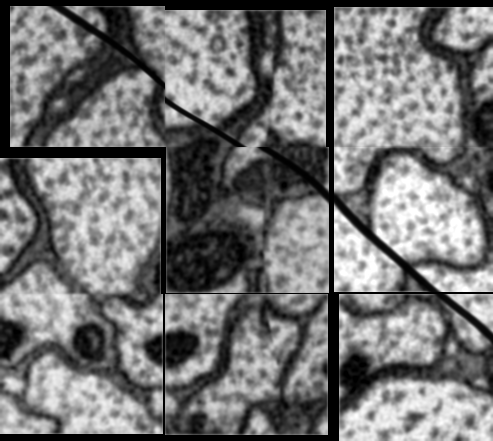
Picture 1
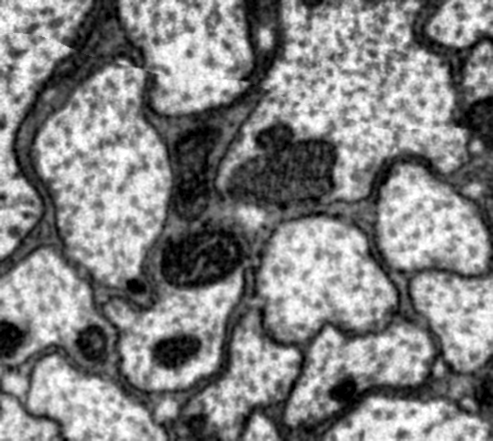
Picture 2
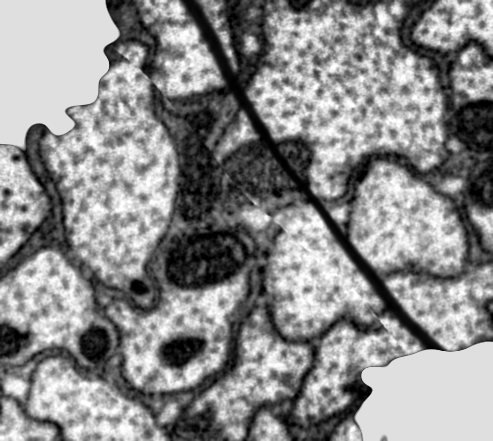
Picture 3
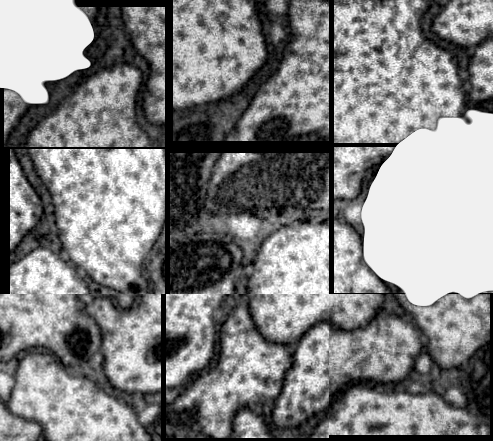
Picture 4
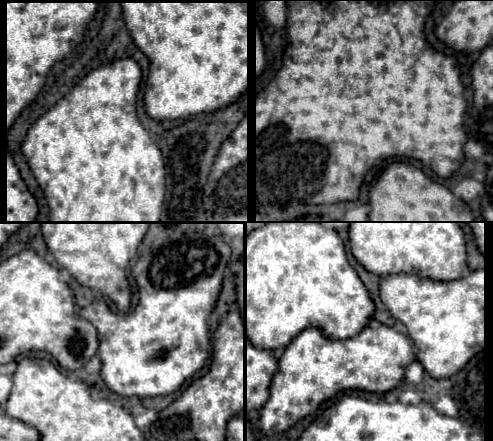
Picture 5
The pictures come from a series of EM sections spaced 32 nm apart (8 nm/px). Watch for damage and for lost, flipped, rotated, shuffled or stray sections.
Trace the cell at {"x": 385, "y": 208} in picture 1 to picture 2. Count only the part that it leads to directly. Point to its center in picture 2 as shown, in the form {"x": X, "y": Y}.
{"x": 422, "y": 224}

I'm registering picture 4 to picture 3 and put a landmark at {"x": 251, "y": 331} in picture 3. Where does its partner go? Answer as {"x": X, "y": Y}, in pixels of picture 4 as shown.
{"x": 236, "y": 329}

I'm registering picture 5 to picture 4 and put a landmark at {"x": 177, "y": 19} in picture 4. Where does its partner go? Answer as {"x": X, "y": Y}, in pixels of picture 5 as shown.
{"x": 175, "y": 28}

